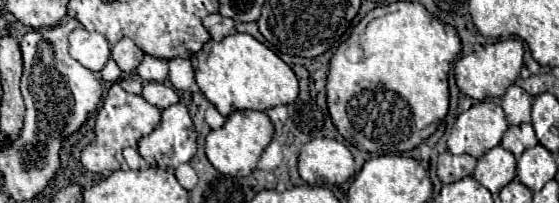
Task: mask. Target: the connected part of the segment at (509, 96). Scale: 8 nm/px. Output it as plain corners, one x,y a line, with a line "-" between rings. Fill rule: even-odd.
510,86
502,98
502,108
506,112
506,120
510,124
522,124
530,122
530,108
532,108
534,96
530,96
520,86

